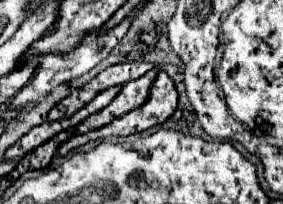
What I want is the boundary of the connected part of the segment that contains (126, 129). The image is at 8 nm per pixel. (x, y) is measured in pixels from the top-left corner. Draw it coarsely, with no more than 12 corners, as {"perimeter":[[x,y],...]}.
{"perimeter":[[159,72],[147,102],[101,130],[61,144],[73,148],[107,136],[129,136],[163,124],[177,108],[177,90]]}

